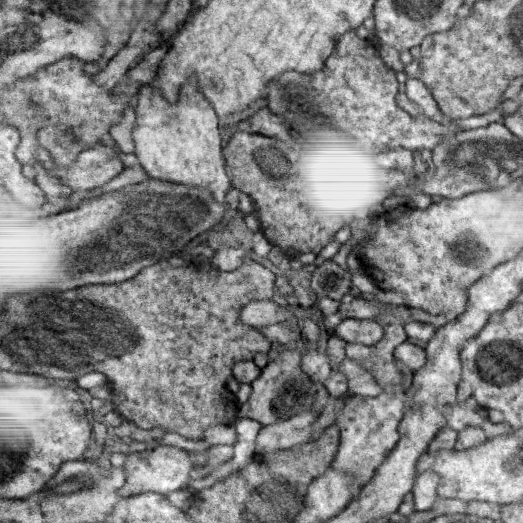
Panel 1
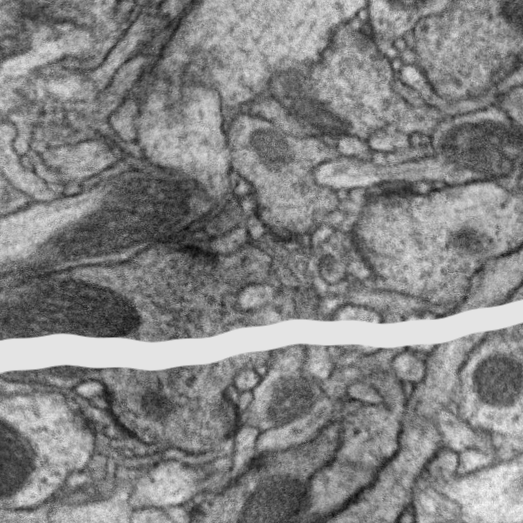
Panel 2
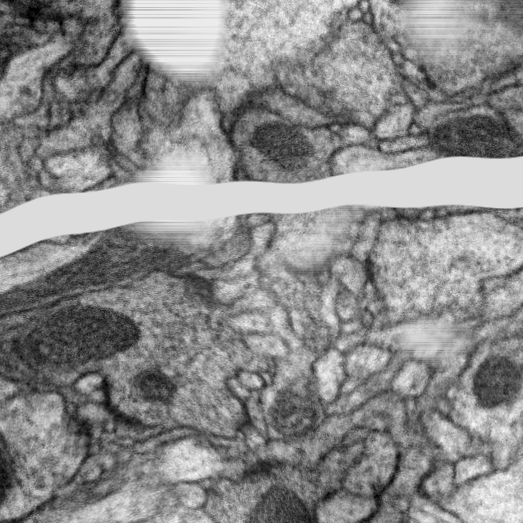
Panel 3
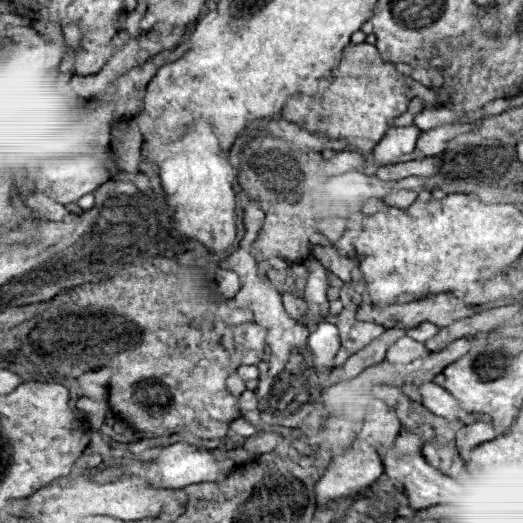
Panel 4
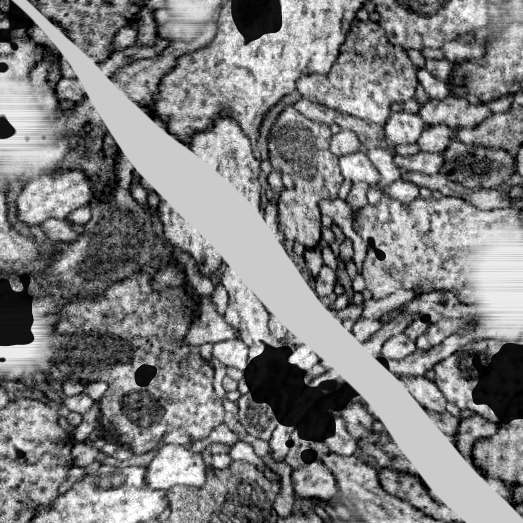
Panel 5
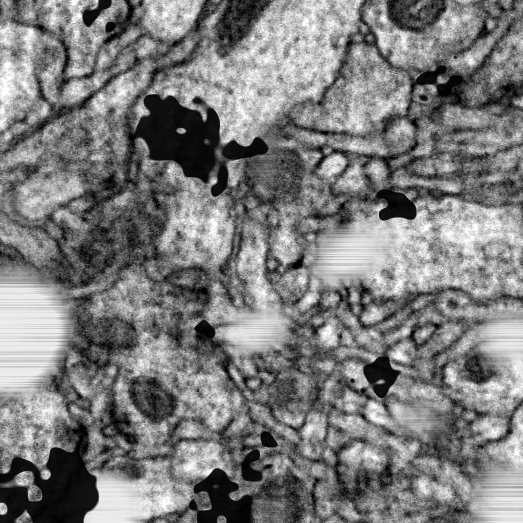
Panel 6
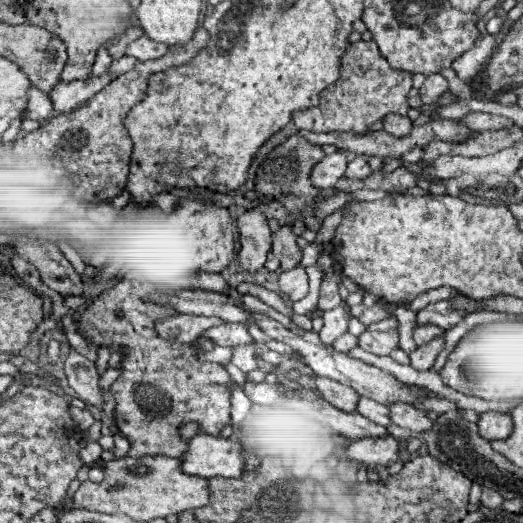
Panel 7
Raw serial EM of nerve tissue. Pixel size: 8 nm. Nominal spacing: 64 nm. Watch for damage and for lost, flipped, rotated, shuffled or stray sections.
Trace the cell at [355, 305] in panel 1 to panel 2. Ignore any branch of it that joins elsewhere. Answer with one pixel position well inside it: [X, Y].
[395, 302]

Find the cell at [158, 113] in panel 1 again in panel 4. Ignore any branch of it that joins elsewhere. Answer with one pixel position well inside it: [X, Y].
[197, 180]

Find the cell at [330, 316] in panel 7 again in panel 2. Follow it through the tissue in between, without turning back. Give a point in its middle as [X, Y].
[318, 364]

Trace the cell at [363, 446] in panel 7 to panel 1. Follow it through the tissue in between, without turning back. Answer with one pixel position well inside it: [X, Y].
[327, 496]

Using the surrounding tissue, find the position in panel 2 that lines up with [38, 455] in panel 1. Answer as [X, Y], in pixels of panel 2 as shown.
[44, 465]

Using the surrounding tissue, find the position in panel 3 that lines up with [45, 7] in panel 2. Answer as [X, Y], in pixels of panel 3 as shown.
[53, 2]

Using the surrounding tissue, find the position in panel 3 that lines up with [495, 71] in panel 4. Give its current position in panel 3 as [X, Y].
[482, 53]

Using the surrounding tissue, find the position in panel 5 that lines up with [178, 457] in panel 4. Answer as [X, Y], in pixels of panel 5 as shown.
[164, 461]

